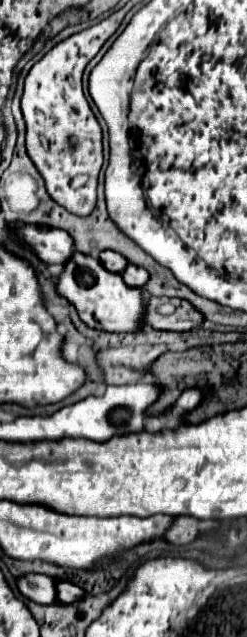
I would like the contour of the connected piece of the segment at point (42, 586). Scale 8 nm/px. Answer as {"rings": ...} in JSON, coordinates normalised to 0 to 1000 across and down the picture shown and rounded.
{"rings":[[[109,901],[69,911],[77,929],[150,945],[150,948],[215,948],[231,945],[223,939],[223,907],[182,904],[182,901]]]}

